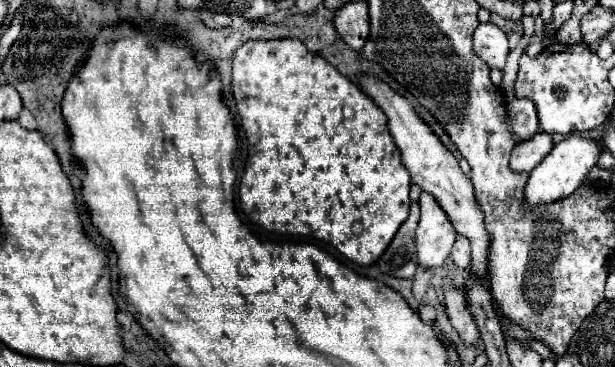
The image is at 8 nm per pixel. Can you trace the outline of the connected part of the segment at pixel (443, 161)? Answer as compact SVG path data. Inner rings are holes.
M368 76L368 78L362 78L360 86L388 116L390 134L394 136L394 142L402 152L402 162L410 172L412 184L418 184L424 192L432 194L438 200L438 204L442 206L442 210L448 214L456 232L470 240L470 244L472 244L470 274L480 280L488 280L486 278L486 274L488 274L488 234L484 228L484 214L474 198L472 182L460 170L458 160L444 148L444 144L430 130L430 126L418 118L412 104L406 98L402 98L400 94L396 94L388 84L378 82L376 78Z

